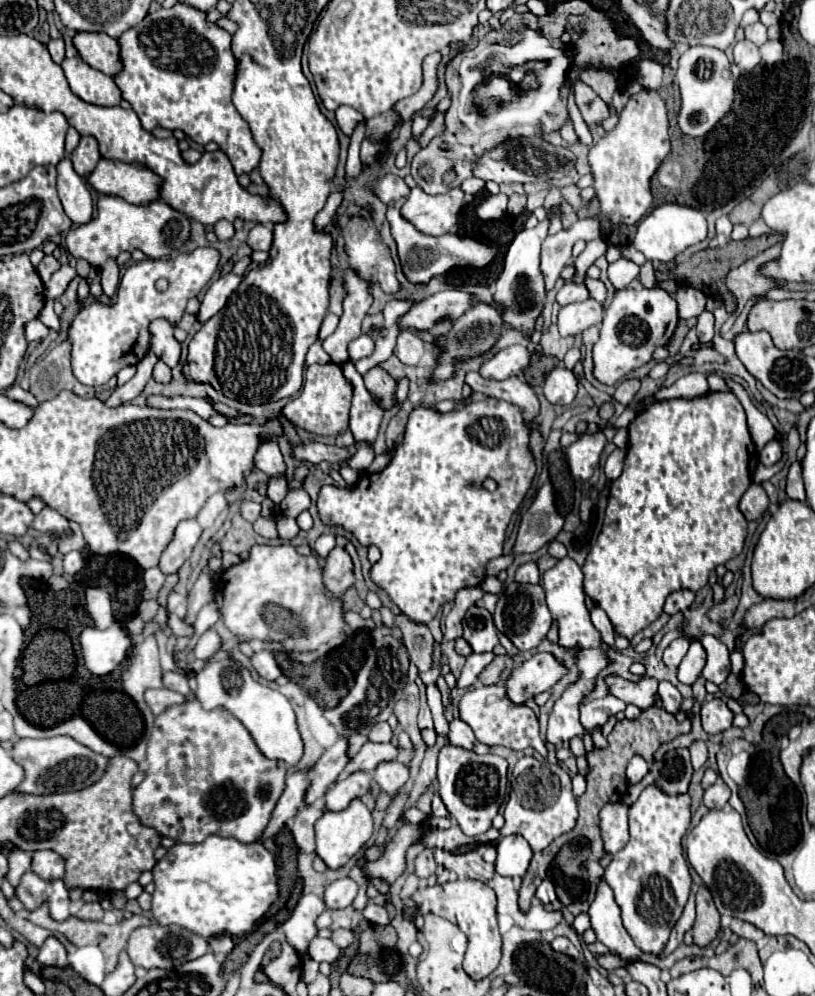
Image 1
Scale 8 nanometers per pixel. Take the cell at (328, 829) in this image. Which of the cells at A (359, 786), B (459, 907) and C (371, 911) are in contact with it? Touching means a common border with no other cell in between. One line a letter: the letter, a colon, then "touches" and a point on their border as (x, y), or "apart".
A: touches (344, 809)
B: apart
C: apart

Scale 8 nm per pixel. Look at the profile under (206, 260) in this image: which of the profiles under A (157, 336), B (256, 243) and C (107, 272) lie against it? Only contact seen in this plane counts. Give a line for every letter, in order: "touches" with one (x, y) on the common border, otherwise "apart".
A: touches (150, 323)
B: apart
C: touches (117, 287)

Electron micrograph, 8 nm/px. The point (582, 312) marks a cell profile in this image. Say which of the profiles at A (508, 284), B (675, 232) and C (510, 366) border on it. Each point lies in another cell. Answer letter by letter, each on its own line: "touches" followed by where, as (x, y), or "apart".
A: apart
B: apart
C: apart

